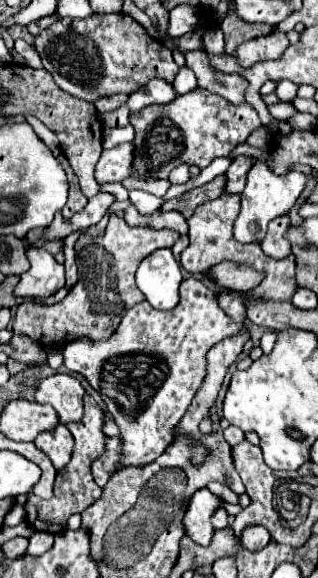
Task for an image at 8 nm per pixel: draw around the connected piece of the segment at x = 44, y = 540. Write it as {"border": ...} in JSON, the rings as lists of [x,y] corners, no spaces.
{"border":[[[34,532],[34,536],[30,538],[28,554],[32,554],[32,556],[44,554],[46,550],[50,550],[52,542],[54,542],[54,536],[52,536],[52,534],[46,534],[46,532]]]}

